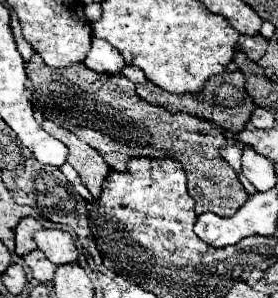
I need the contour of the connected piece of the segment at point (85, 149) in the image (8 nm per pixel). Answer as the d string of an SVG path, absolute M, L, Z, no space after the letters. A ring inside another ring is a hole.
M43 121L41 127L53 135L55 139L59 139L61 143L67 145L69 149L69 157L67 163L79 173L81 183L91 191L91 195L97 199L101 195L103 189L103 181L107 179L107 175L113 173L113 167L107 165L107 161L87 143L83 143L83 139L79 139L75 133L59 127L53 121Z

